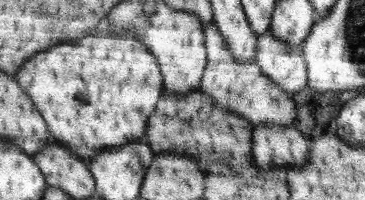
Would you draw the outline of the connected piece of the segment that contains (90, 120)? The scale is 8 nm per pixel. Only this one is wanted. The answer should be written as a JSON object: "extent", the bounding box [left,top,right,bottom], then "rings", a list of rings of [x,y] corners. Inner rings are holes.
{"extent":[17,19,164,163],"rings":[[[106,19],[83,42],[63,42],[55,50],[43,50],[39,58],[31,58],[19,70],[17,78],[42,117],[51,122],[51,139],[73,154],[87,156],[87,163],[111,148],[105,144],[113,144],[115,149],[115,144],[145,138],[148,116],[164,92],[155,55],[135,38],[133,30],[111,30]]]}

